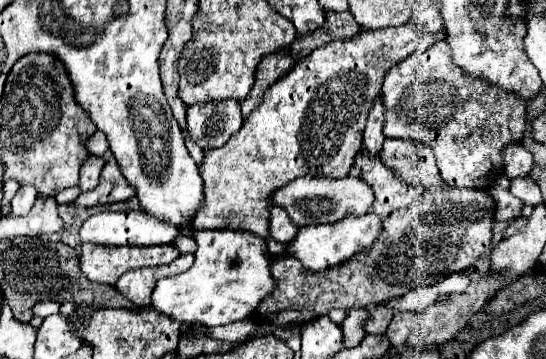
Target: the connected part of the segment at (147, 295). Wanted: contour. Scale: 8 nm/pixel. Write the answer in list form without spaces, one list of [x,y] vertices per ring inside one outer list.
[[[192,254],[176,258],[168,266],[152,266],[152,268],[138,268],[138,270],[128,270],[122,274],[116,282],[116,288],[132,300],[136,306],[150,306],[152,304],[152,290],[158,280],[168,278],[172,274],[186,272],[194,262]]]

